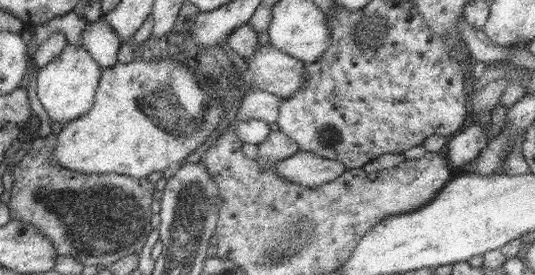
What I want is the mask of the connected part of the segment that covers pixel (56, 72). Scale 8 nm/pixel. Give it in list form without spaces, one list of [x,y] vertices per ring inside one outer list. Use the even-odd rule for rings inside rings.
[[[69,43],[55,59],[40,68],[37,75],[38,98],[50,119],[64,126],[71,120],[85,115],[95,103],[102,70],[83,46]]]

